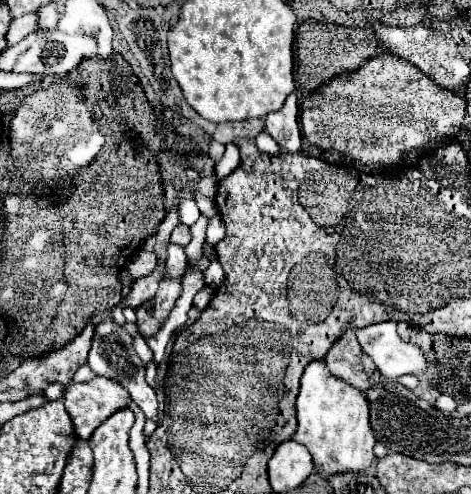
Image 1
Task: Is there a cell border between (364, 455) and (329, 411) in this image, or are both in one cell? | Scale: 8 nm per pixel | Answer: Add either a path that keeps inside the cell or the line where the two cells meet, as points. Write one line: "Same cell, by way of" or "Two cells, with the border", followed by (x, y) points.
Same cell, by way of (349, 434)

